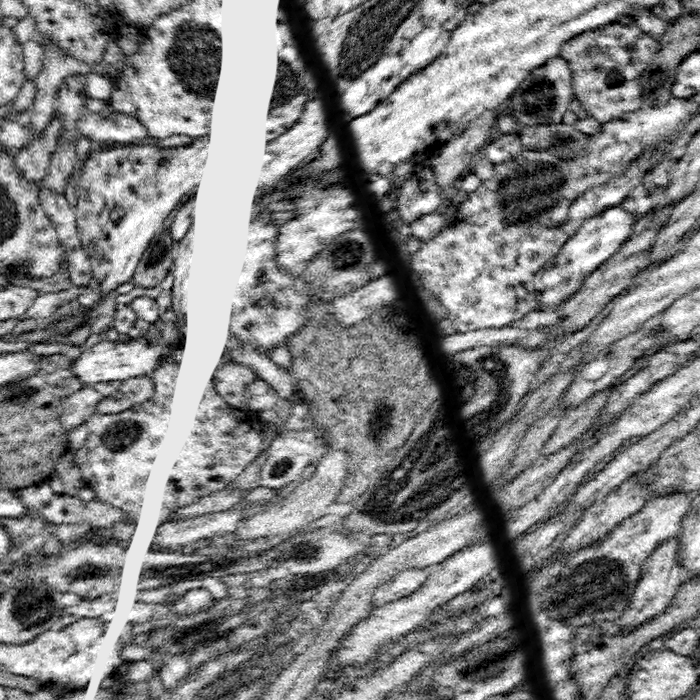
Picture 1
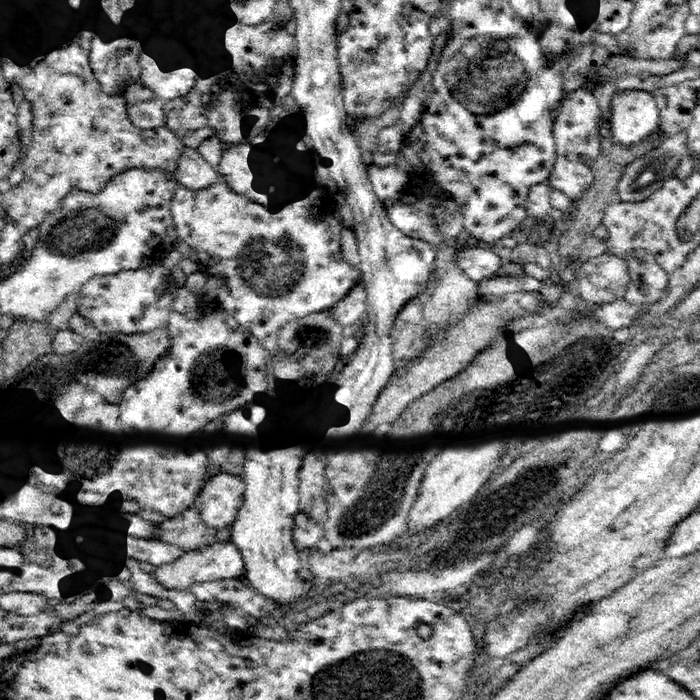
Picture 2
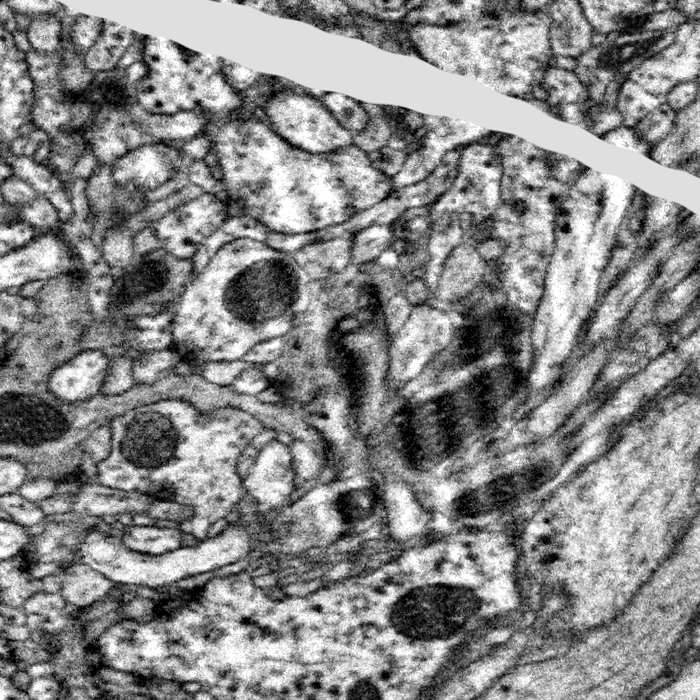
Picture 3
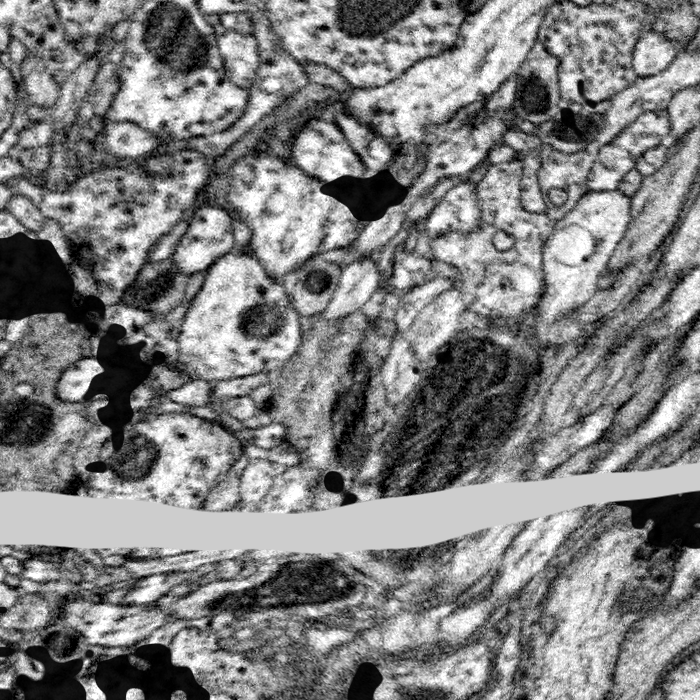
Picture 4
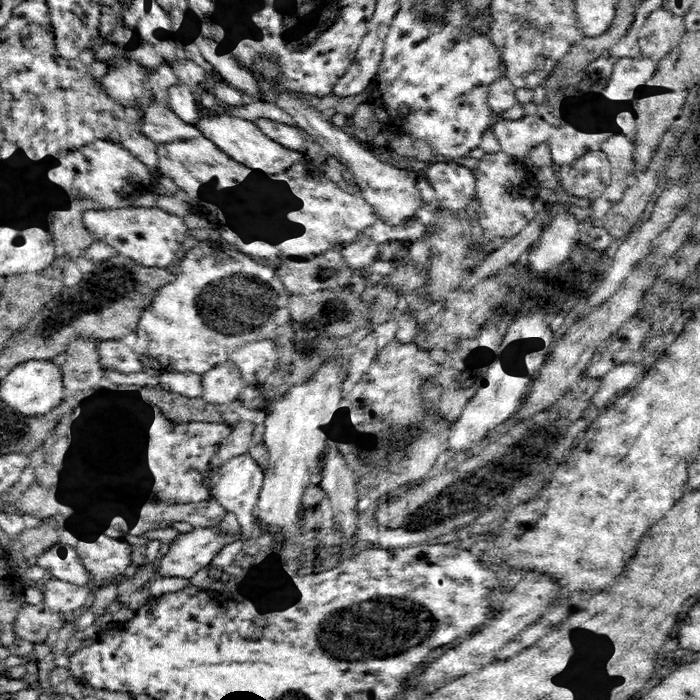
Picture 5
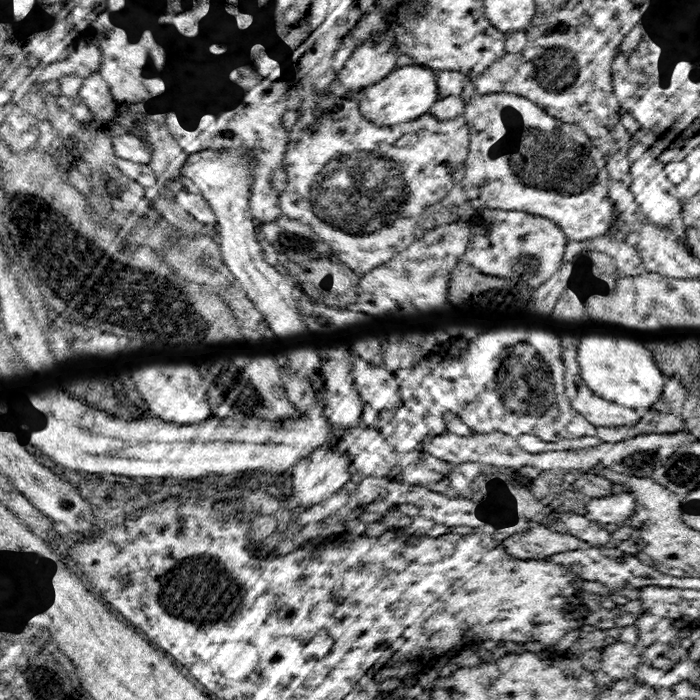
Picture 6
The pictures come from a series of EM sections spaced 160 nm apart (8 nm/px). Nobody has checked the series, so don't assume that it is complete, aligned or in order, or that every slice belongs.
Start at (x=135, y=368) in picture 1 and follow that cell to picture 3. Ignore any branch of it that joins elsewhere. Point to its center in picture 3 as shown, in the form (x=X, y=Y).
(x=73, y=382)

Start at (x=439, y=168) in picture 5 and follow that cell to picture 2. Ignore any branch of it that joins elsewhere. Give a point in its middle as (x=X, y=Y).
(x=478, y=263)

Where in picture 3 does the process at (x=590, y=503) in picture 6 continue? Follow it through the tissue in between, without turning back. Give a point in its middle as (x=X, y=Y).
(x=103, y=552)

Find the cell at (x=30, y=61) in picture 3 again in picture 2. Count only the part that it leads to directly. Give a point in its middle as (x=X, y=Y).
(x=80, y=136)

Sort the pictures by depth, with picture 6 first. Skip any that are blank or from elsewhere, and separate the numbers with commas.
6, 2, 5, 3, 4, 1

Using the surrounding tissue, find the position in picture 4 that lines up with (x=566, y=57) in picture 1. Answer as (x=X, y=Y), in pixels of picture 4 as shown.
(x=552, y=46)

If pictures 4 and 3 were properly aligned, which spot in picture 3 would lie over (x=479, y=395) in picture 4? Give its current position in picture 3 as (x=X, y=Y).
(x=500, y=353)

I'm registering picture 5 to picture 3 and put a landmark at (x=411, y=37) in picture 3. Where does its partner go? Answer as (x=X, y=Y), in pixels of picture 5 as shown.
(x=343, y=118)

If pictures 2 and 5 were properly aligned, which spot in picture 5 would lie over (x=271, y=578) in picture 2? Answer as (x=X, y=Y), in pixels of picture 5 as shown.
(x=286, y=536)

